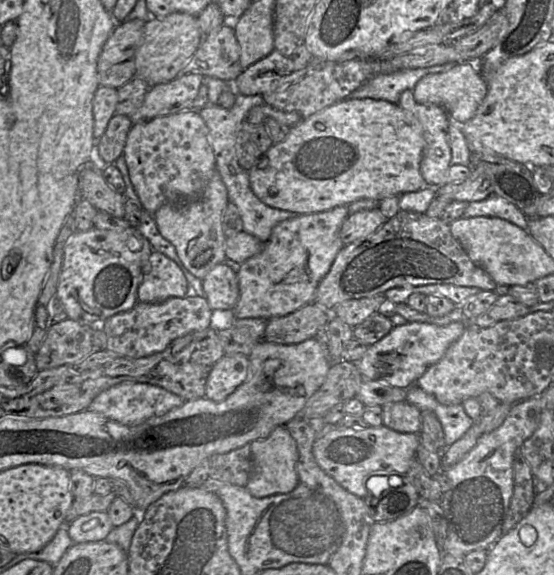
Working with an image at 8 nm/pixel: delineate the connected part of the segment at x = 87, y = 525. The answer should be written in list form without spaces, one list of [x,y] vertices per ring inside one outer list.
[[[95,511],[73,520],[68,534],[74,544],[104,540],[113,528],[107,511]]]

